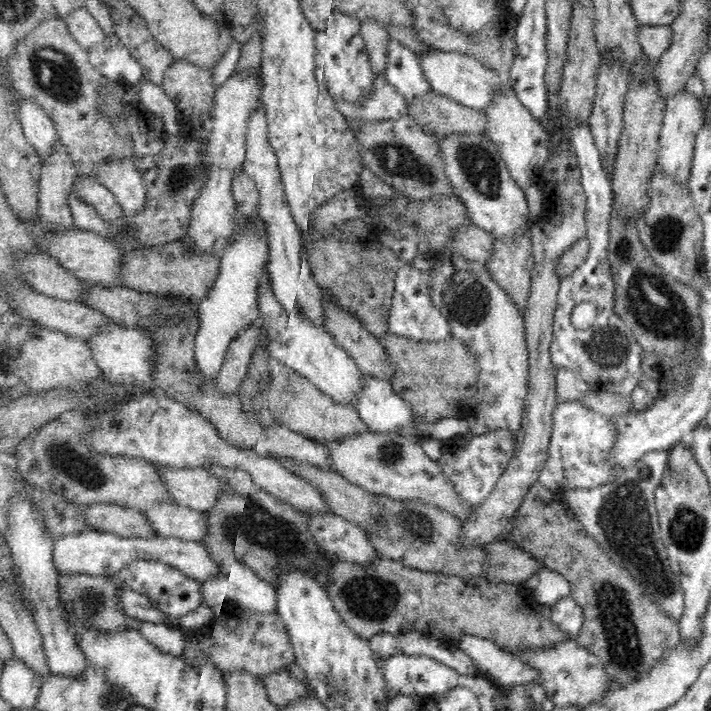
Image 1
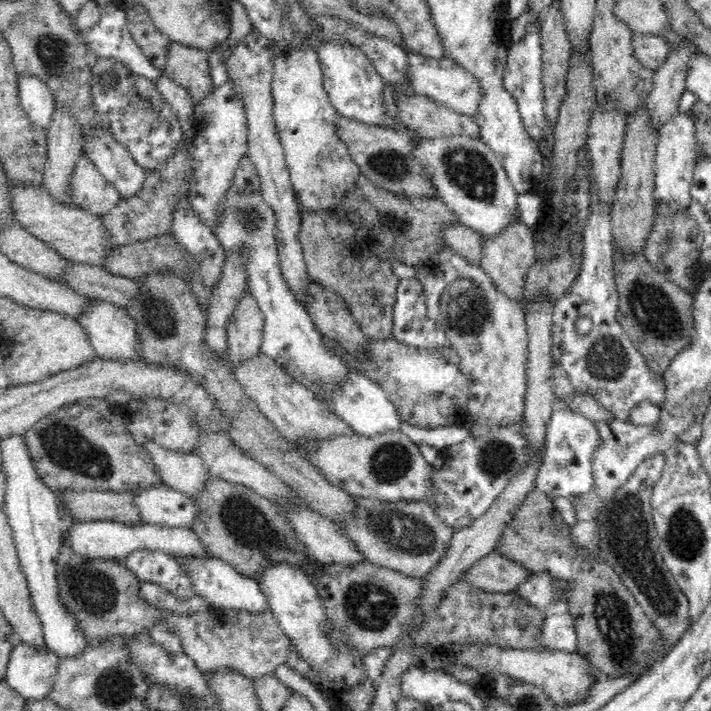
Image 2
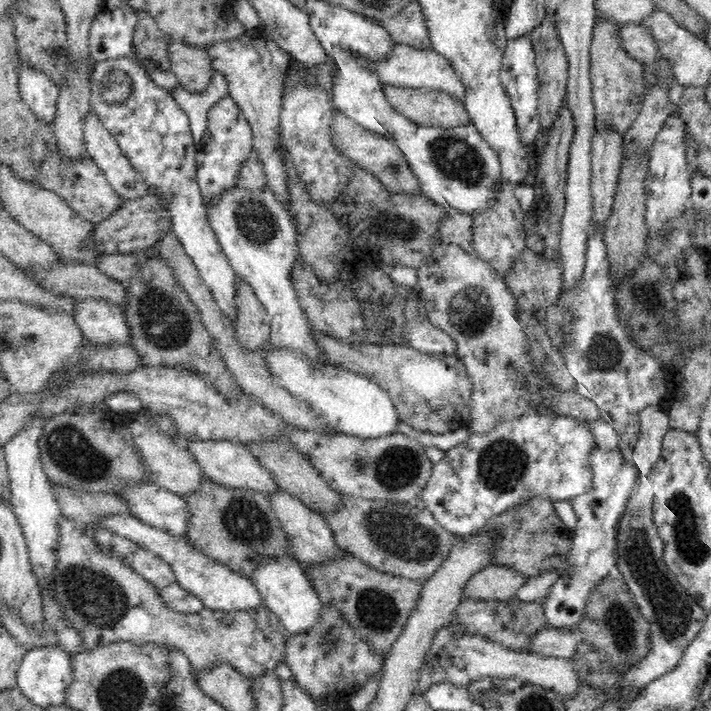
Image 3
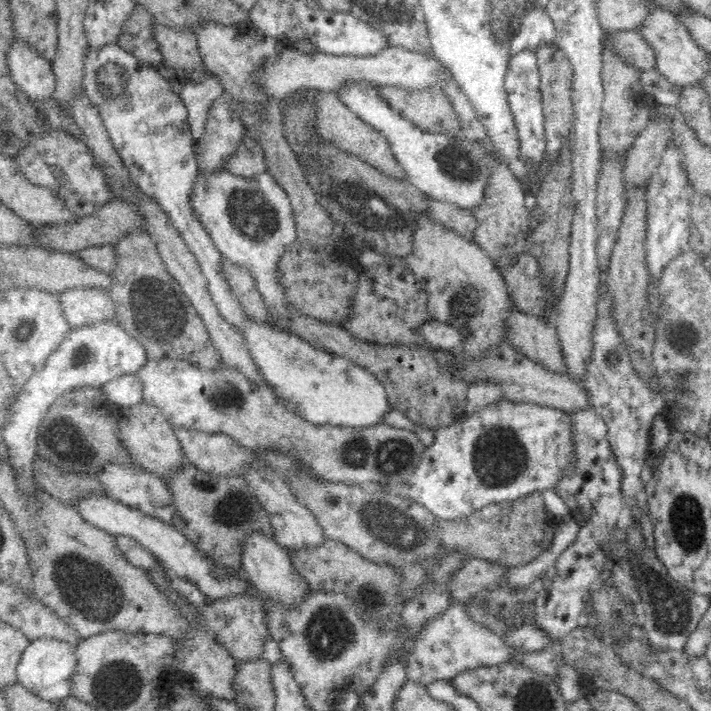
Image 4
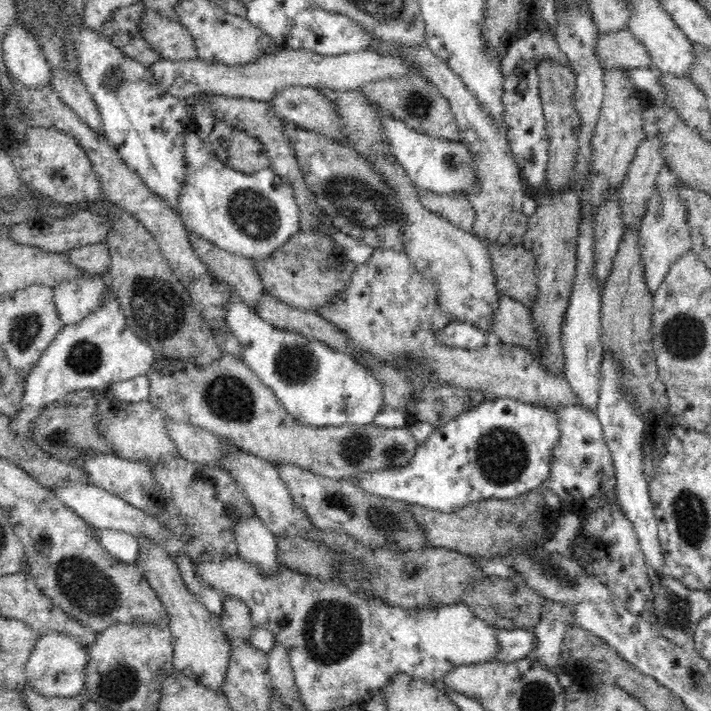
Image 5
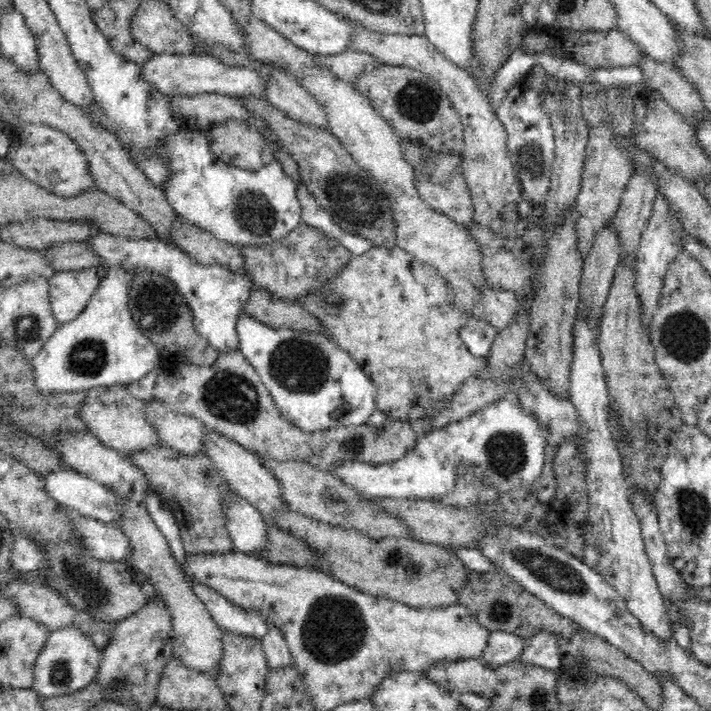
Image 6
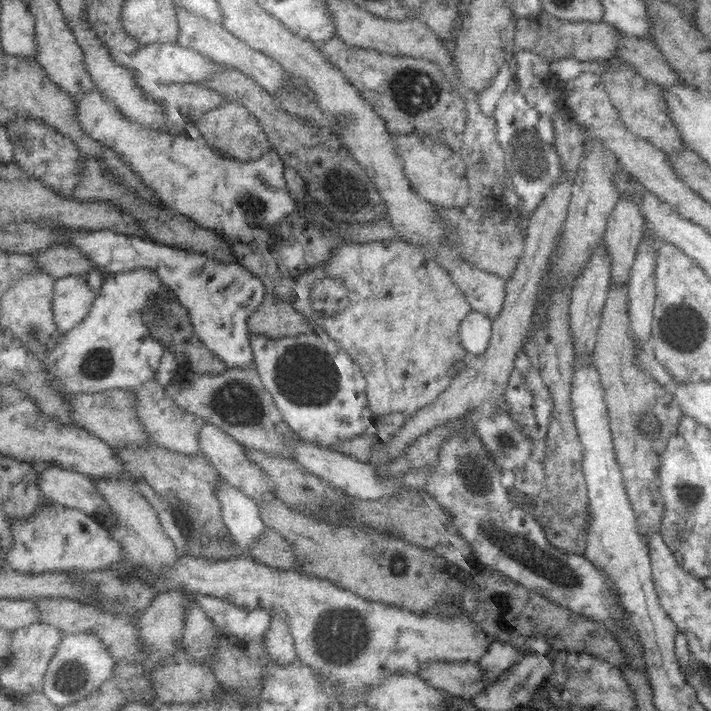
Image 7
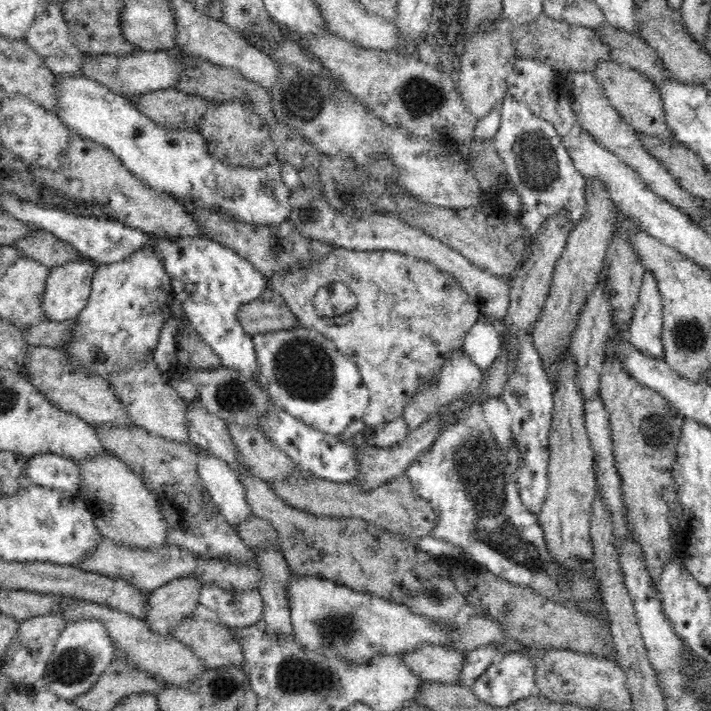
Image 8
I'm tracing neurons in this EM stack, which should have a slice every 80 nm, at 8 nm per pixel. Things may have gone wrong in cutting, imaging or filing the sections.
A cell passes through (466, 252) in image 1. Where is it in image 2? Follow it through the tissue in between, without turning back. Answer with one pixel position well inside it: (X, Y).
(464, 241)

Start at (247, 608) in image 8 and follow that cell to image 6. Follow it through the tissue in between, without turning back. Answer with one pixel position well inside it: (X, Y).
(248, 623)

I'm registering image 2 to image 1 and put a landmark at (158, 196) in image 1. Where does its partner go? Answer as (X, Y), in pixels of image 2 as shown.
(160, 186)

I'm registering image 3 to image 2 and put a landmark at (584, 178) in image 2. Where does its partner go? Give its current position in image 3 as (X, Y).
(579, 171)

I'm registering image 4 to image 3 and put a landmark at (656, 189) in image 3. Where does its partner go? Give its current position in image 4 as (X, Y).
(661, 196)

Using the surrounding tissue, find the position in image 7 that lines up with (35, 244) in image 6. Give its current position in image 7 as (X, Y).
(40, 251)

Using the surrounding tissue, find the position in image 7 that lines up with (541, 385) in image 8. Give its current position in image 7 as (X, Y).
(536, 378)

